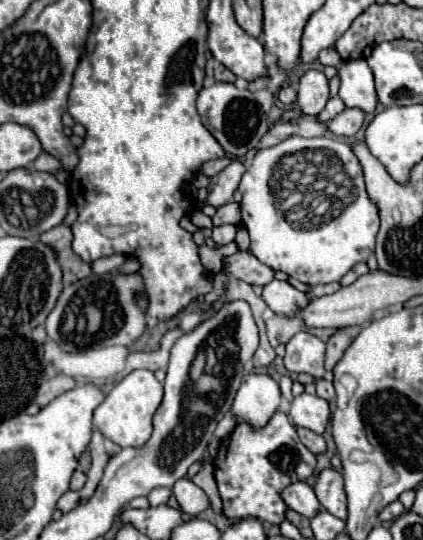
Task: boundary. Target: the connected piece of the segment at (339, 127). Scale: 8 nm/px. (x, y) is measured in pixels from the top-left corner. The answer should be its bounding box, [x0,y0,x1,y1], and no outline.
[327,109,365,137]

